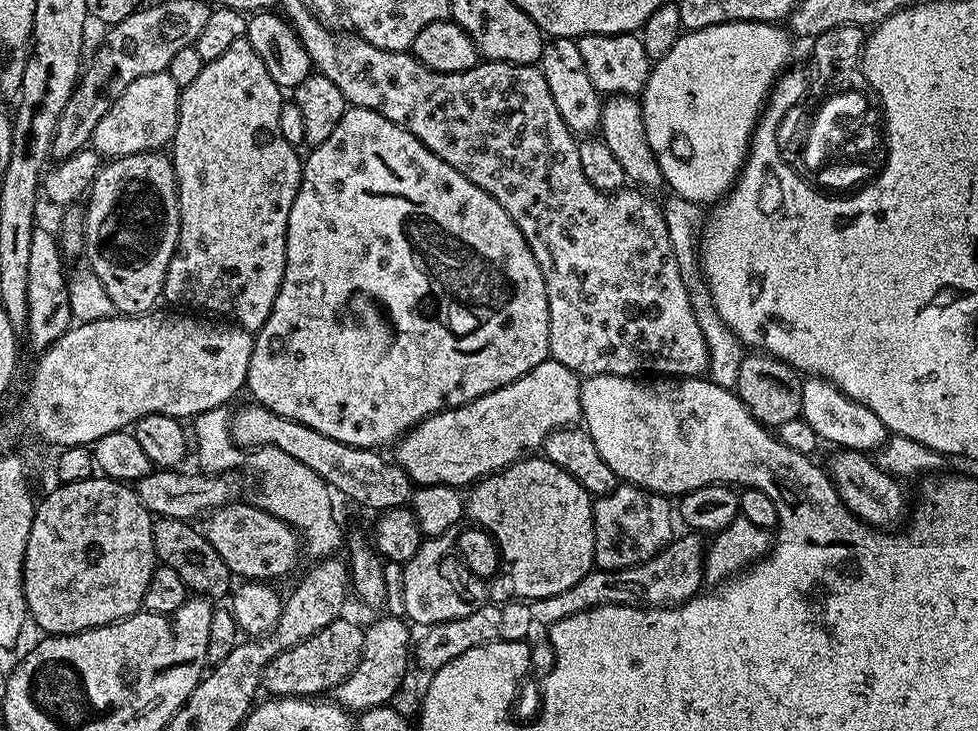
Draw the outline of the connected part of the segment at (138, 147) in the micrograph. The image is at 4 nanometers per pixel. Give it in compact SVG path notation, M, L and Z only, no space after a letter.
M168 71L146 74L146 78L130 82L130 86L122 90L119 98L112 101L98 126L94 126L91 147L97 148L104 158L163 149L171 141L176 129L180 90L174 78L170 78Z

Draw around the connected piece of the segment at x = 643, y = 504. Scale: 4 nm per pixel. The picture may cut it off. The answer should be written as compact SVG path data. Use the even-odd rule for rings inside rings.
M623 482L617 483L609 496L595 497L592 505L595 567L601 571L630 568L643 564L662 551L674 536L674 508L668 504L671 503L667 496Z

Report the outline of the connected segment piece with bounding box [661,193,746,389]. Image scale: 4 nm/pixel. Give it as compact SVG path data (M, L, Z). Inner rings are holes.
M671 193L661 203L661 212L666 218L667 230L670 233L671 246L678 261L679 273L690 294L691 309L706 338L708 348L708 378L723 388L735 389L738 380L739 367L744 361L746 350L736 335L722 322L717 308L713 304L708 286L703 281L703 273L699 268L698 236L696 229L702 222L702 210L699 205L689 202L676 193Z

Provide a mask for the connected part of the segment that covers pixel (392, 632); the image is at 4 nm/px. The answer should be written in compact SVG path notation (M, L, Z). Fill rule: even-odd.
M380 616L372 625L364 628L364 641L362 642L362 658L350 674L338 686L334 686L330 693L346 711L359 714L370 708L377 708L383 704L391 705L408 672L408 660L410 664L410 649L414 644L413 629L407 619L396 616ZM409 628L409 629L408 629Z

